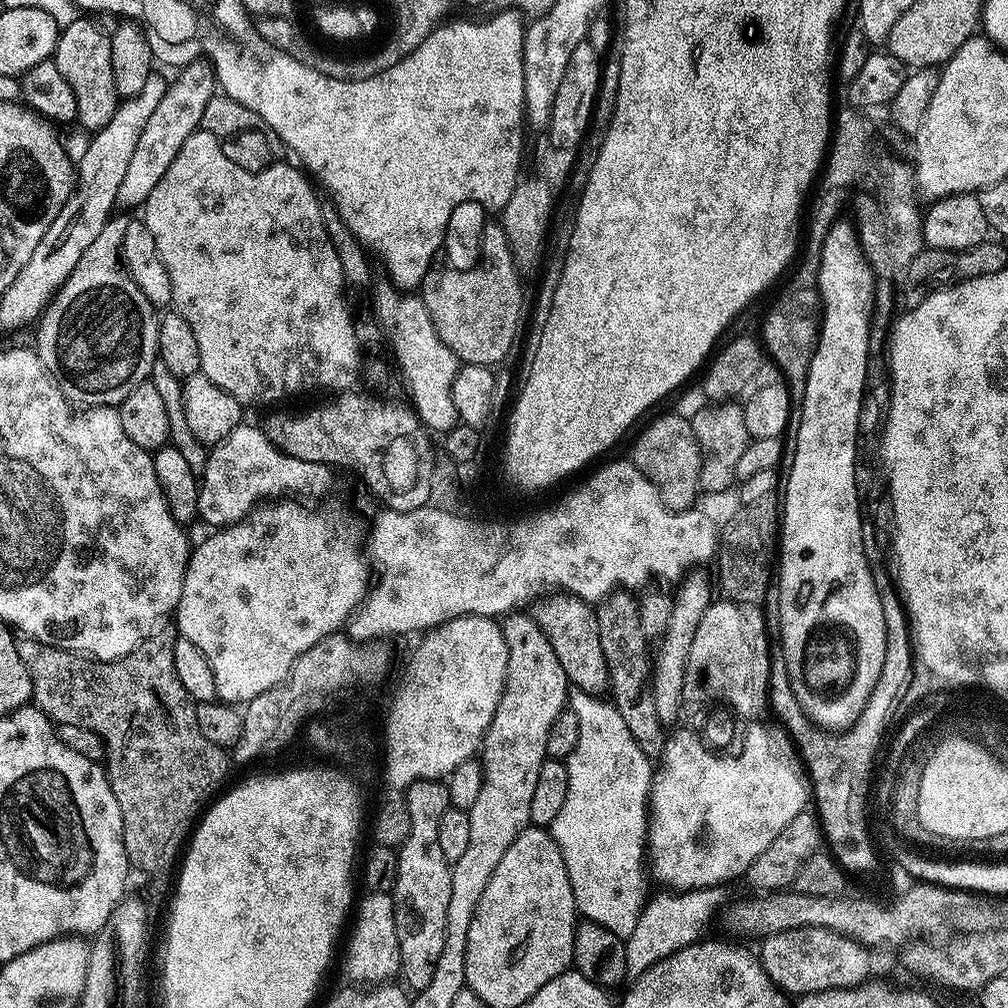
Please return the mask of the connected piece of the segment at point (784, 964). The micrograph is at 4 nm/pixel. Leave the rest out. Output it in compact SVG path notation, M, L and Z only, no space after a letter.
M791 928L773 936L763 937L758 955L763 963L766 974L793 997L808 996L811 992L825 992L835 988L854 988L869 979L868 967L872 960L868 957L869 949L853 940L851 936L843 936L829 928Z

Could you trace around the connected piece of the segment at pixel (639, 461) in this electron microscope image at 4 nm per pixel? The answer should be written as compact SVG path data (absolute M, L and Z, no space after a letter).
M660 416L640 432L630 459L638 470L658 490L664 507L669 512L686 512L693 507L696 495L701 495L700 471L702 458L698 438L692 429L691 419L680 416Z

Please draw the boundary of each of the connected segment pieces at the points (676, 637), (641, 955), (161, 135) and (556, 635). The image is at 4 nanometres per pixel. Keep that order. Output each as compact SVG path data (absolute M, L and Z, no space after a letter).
M696 570L685 575L682 580L684 585L674 592L669 624L663 635L659 637L660 649L657 652L655 649L654 663L650 668L650 695L660 723L665 726L671 726L680 716L680 704L685 703L684 675L690 654L690 642L694 642L694 630L698 630L698 622L702 618L702 614L714 600L712 588L708 585L707 578L700 572L702 571Z
M714 887L694 888L690 892L664 894L668 896L653 895L645 903L642 914L638 918L638 926L634 926L634 934L630 934L624 940L627 975L632 978L641 976L659 960L665 960L670 954L697 943L702 936L700 931L707 924L708 918L712 914L714 916L717 911L716 906L720 902L720 892L719 887Z
M201 58L183 65L173 76L176 77L170 80L166 94L162 94L162 102L158 102L154 114L150 114L150 119L138 138L134 155L126 165L126 174L122 177L122 186L118 186L116 199L121 209L139 209L146 202L146 198L150 198L150 190L158 186L162 174L170 170L170 162L178 158L182 142L186 142L186 138L190 138L190 134L194 134L200 128L206 102L210 102L210 98L217 95L218 77L207 59Z
M571 594L561 595L561 600L540 600L530 609L535 624L546 634L546 642L554 646L554 654L558 654L558 662L562 662L562 670L566 670L566 678L573 689L593 694L604 694L609 691L608 671L606 670L606 654L602 654L602 638L598 630L598 618L595 607L589 601Z

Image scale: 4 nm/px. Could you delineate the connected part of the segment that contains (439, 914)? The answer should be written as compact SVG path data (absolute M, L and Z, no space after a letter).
M419 780L406 789L402 798L406 802L406 810L410 810L410 838L406 838L406 842L398 850L398 874L390 895L394 902L394 922L400 951L399 975L404 976L403 983L413 993L418 993L430 986L434 966L438 966L438 957L442 955L442 942L446 942L446 910L450 907L452 865L448 863L446 854L442 854L442 845L438 843L438 825L442 822L442 814L446 814L450 806L450 794L447 783L440 780Z

